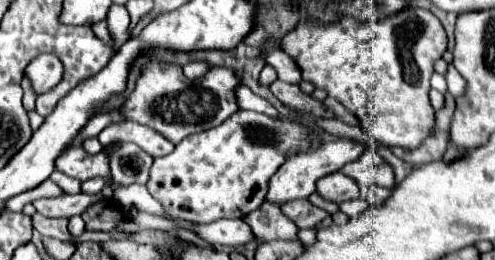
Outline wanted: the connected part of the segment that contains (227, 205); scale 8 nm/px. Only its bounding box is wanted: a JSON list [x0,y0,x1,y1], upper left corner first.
[147,111,319,223]

